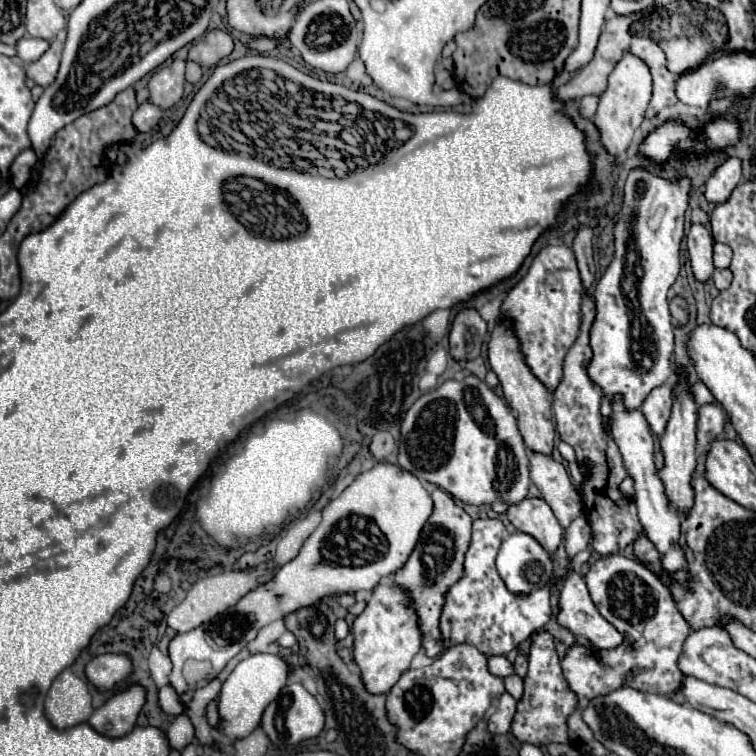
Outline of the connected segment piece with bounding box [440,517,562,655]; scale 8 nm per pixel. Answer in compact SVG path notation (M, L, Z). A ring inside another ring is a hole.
M486 517L474 521L470 547L464 555L464 575L444 595L440 615L440 639L444 649L450 649L454 643L468 643L484 655L506 655L550 621L550 589L560 583L562 577L556 577L550 585L544 585L528 595L508 591L494 565L504 533L506 527L500 519Z

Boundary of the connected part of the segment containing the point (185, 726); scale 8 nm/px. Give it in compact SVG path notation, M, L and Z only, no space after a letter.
M182 713L182 715L174 717L174 721L172 721L166 737L168 737L168 743L170 743L172 749L182 751L186 745L190 745L194 741L196 735L194 735L194 727L192 727L190 719Z

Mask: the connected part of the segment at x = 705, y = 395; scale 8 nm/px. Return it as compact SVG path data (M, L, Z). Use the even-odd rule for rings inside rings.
M696 381L694 383L694 401L698 405L704 405L704 403L714 403L718 405L718 401L714 399L714 395L708 391L708 387L702 383L702 381Z

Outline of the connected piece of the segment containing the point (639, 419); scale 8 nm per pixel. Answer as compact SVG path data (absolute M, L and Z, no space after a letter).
M620 397L614 399L614 413L610 417L610 435L614 439L614 443L620 449L622 461L624 461L624 469L628 471L628 475L634 479L634 503L638 507L638 517L640 523L644 527L644 531L648 531L648 539L652 539L652 543L656 543L656 549L662 553L662 567L664 571L668 571L668 575L680 583L688 581L688 571L686 571L686 559L684 559L684 551L678 547L678 537L680 537L680 517L676 513L676 509L672 507L672 503L666 497L664 491L664 483L658 477L658 469L652 461L652 451L654 451L654 441L652 441L652 433L648 427L648 421L644 419L644 415L636 409L636 411L626 411Z

